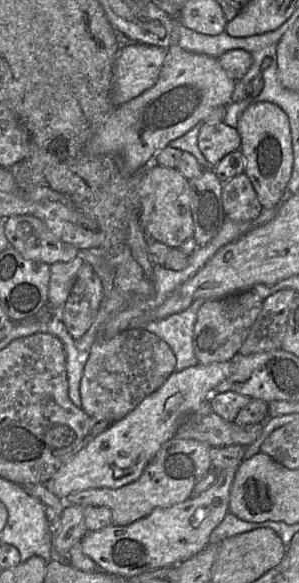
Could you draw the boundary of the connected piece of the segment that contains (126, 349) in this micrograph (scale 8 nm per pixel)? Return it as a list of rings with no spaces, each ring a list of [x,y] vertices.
[[[131,328],[109,339],[97,339],[81,379],[82,408],[98,421],[120,421],[166,382],[175,372],[176,363],[171,347],[146,329]]]

